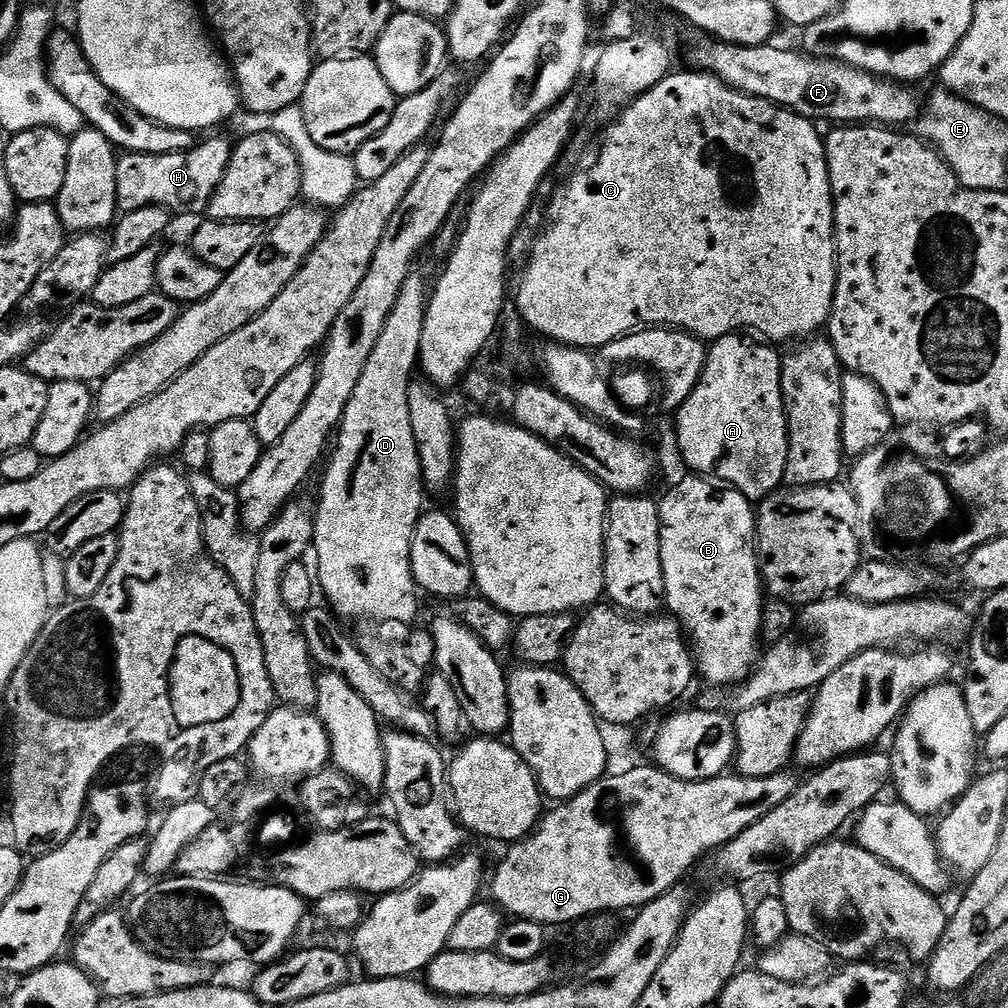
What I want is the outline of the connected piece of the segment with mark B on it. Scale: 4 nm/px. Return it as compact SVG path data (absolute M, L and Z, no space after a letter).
M695 474L685 475L685 480L680 480L664 497L659 497L660 506L660 541L662 542L662 570L664 571L664 596L666 608L684 629L690 647L694 653L696 671L699 679L705 680L708 686L716 690L724 690L735 686L744 680L756 667L761 655L762 629L764 627L764 606L766 603L766 589L764 581L760 578L760 560L756 557L756 514L753 501L748 500L735 488L721 486L711 479Z

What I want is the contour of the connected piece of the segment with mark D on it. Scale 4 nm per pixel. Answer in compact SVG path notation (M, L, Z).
M412 271L406 282L402 282L402 294L398 294L398 300L382 326L382 334L374 345L374 354L370 354L370 362L366 362L366 370L362 370L362 378L358 378L354 394L350 394L350 402L334 436L334 447L326 460L328 469L320 484L320 509L317 507L314 512L314 576L319 591L328 595L331 611L345 621L393 620L412 624L420 612L420 604L416 601L418 585L412 577L410 546L416 524L426 508L426 489L418 446L414 442L414 426L410 426L408 387L414 382L412 371L415 373L418 368L429 295L429 285L424 285L419 271Z

